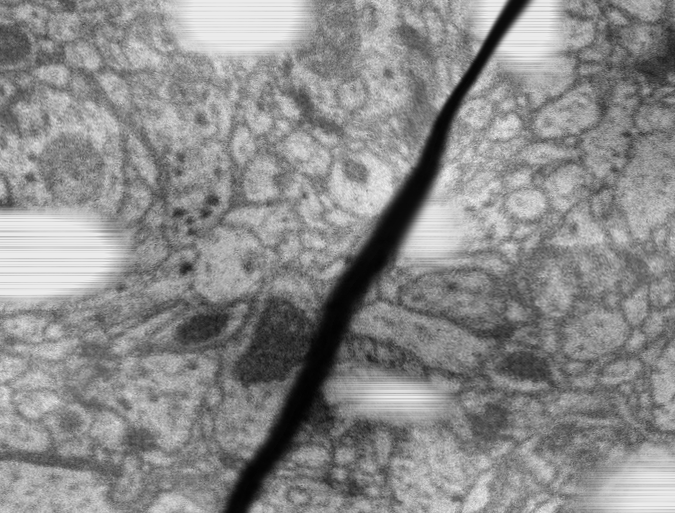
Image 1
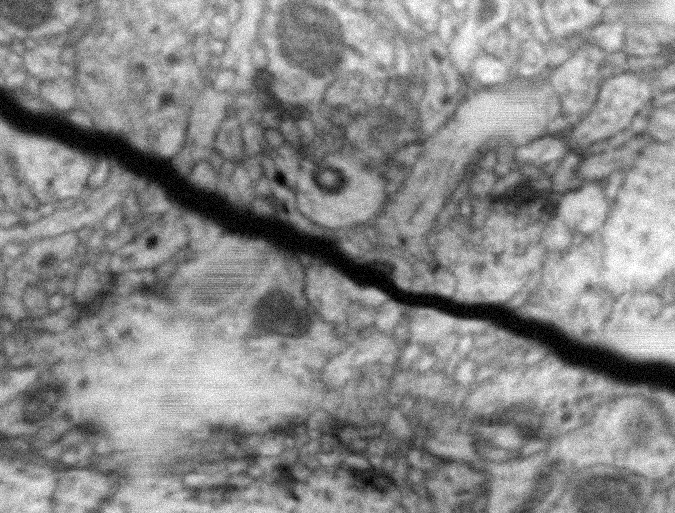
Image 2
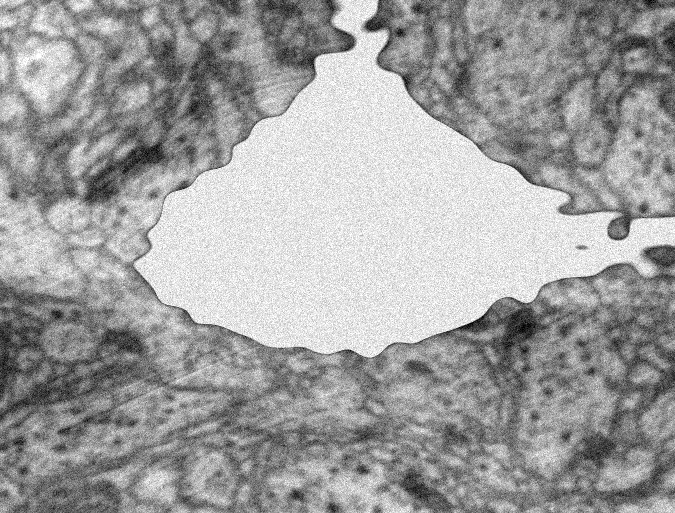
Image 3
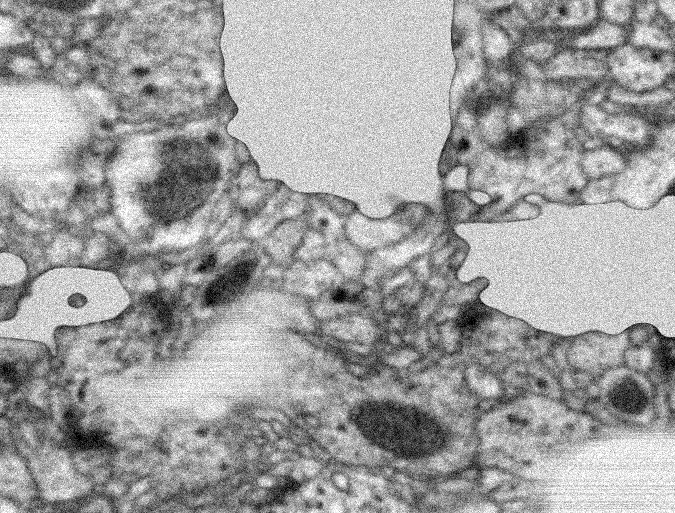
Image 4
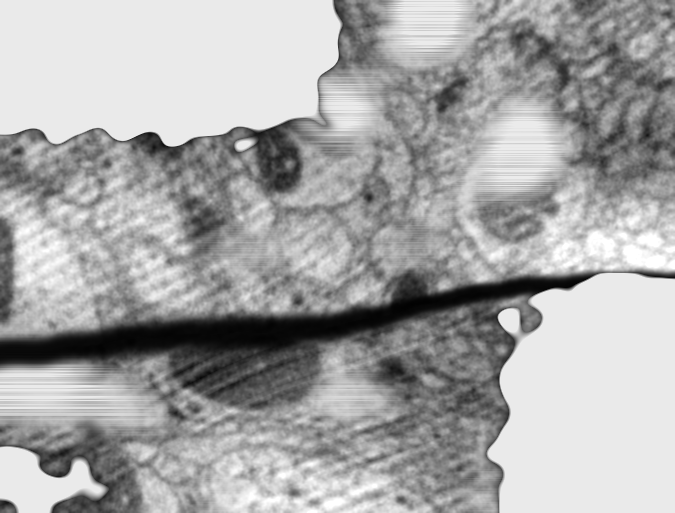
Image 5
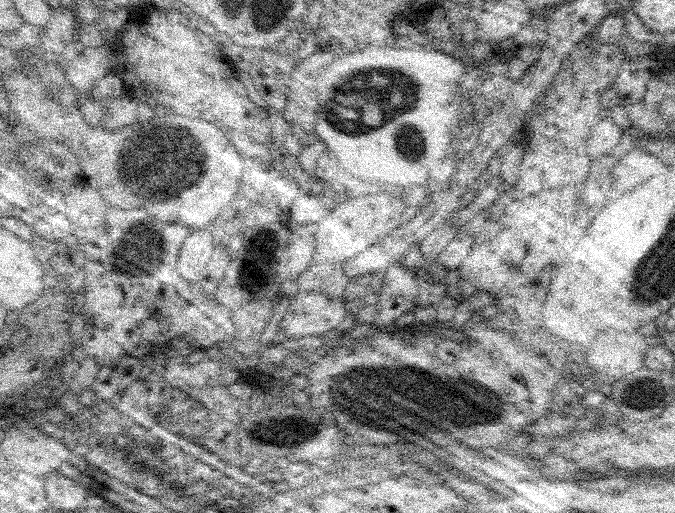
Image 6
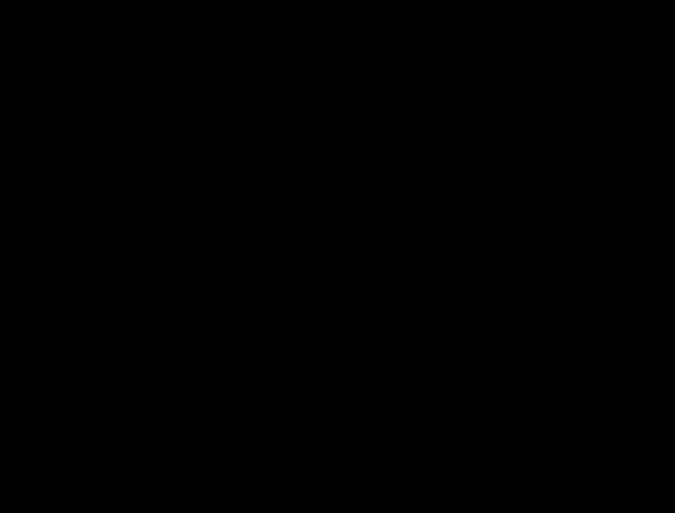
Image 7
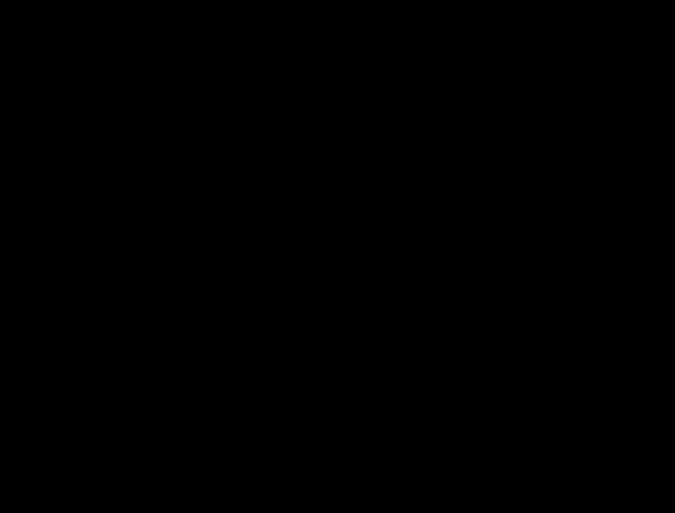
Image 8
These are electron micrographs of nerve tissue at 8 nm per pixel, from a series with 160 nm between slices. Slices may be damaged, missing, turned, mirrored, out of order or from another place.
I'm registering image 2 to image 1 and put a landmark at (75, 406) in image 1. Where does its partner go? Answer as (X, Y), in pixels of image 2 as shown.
(56, 383)

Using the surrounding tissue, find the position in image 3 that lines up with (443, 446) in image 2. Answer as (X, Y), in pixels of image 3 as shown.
(240, 426)

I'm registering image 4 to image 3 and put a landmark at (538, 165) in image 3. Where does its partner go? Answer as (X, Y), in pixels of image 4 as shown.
(148, 165)

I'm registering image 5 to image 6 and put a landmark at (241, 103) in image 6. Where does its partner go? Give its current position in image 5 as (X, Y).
(441, 131)

